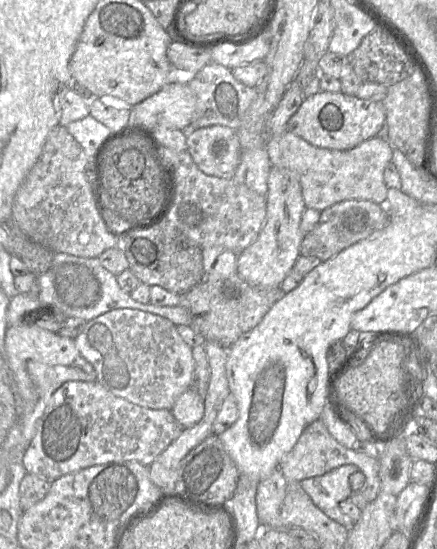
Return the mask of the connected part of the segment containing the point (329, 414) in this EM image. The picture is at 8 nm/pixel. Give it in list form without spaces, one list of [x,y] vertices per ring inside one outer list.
[[[326,403],[320,418],[329,433],[346,448],[364,453],[368,456],[379,458],[381,447],[374,443],[365,442],[358,439],[349,427],[339,420],[333,413],[330,406]]]

